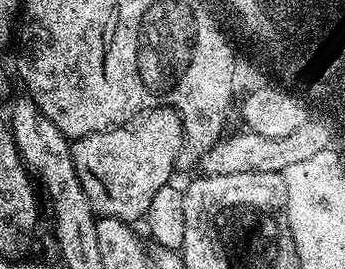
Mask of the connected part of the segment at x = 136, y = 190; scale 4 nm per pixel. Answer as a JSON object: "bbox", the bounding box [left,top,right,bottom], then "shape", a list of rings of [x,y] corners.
{"bbox":[70,104,184,224],"shape":[[[162,104],[159,110],[147,109],[146,116],[135,117],[125,126],[114,126],[111,130],[101,130],[83,138],[73,139],[70,151],[76,168],[76,176],[92,204],[95,215],[104,218],[119,218],[134,224],[145,219],[148,204],[152,204],[152,196],[160,192],[171,181],[174,165],[184,150],[184,135],[182,133],[182,116],[177,109]]]}

